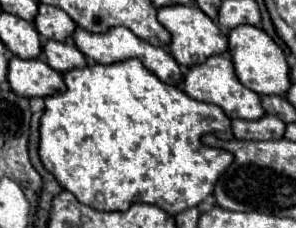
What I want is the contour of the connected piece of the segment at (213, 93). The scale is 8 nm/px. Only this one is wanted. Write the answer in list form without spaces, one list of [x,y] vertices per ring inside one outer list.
[[[225,54],[211,56],[205,64],[199,64],[199,66],[189,68],[189,72],[185,74],[183,90],[185,90],[185,94],[191,96],[193,100],[211,102],[211,104],[221,106],[229,118],[255,120],[255,118],[263,118],[263,114],[265,114],[263,104],[261,104],[261,96],[255,94],[253,90],[247,90],[247,88],[239,82],[239,78],[235,78],[235,66],[231,66],[231,58],[225,56]]]

